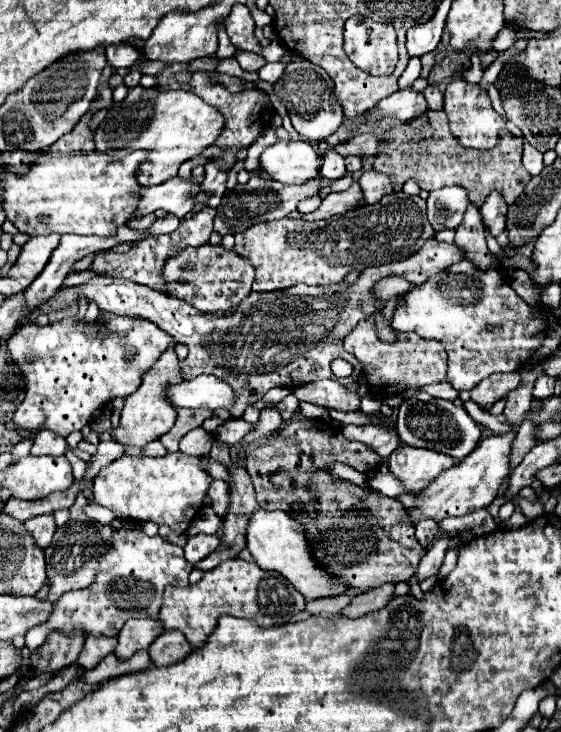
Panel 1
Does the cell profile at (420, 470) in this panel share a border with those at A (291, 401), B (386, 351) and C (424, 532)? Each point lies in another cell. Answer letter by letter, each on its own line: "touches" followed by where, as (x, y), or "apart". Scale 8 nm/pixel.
A: apart
B: apart
C: apart

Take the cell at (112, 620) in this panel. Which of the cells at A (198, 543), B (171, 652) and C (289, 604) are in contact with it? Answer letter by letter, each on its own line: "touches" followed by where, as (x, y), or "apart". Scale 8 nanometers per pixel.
A: touches (185, 557)
B: apart
C: touches (163, 592)

